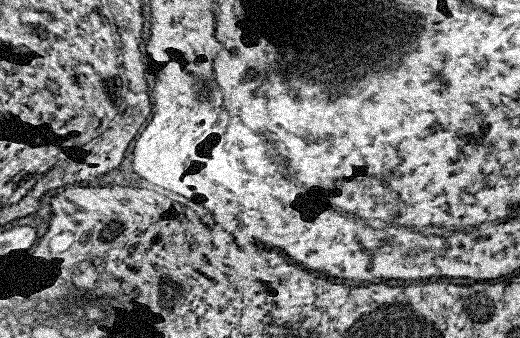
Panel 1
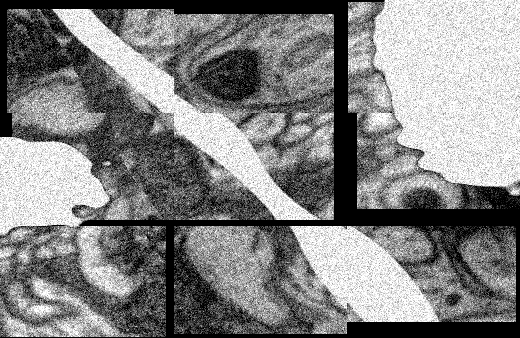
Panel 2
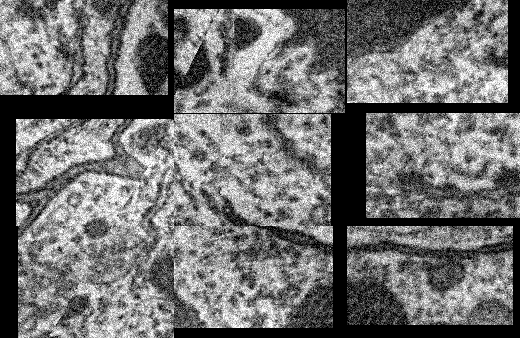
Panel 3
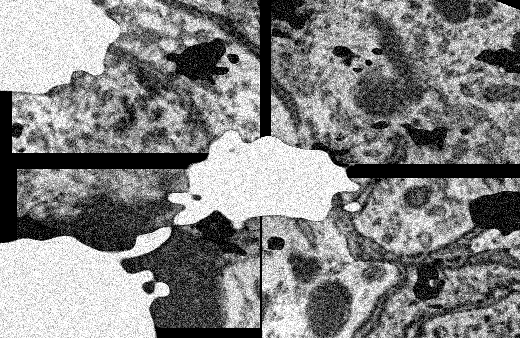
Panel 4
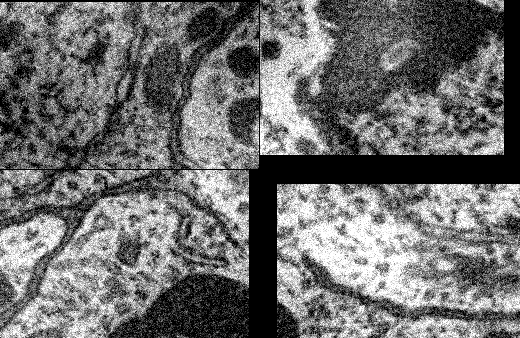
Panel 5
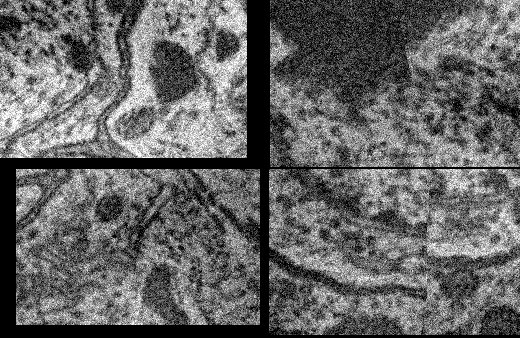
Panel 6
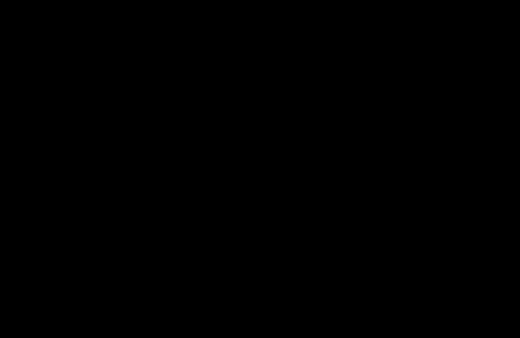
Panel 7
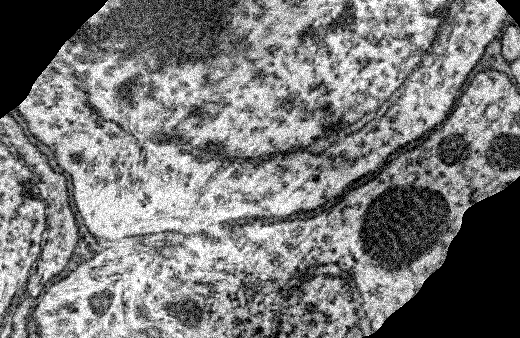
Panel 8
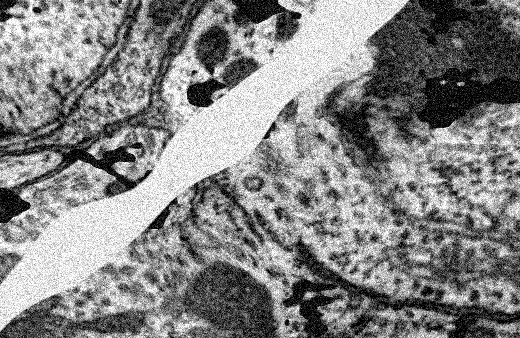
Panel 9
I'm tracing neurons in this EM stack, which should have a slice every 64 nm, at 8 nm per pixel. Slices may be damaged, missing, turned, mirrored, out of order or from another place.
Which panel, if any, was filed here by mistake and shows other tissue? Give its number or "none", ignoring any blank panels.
2

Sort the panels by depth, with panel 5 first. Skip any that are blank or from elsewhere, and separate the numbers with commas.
5, 9, 4, 3, 6, 1, 8

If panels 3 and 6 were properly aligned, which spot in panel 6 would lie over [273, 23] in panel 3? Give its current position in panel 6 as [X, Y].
[278, 46]

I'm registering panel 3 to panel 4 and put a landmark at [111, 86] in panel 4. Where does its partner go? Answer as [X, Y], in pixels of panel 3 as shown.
[444, 154]

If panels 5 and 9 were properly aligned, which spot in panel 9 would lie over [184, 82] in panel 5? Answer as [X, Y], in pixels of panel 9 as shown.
[185, 33]

